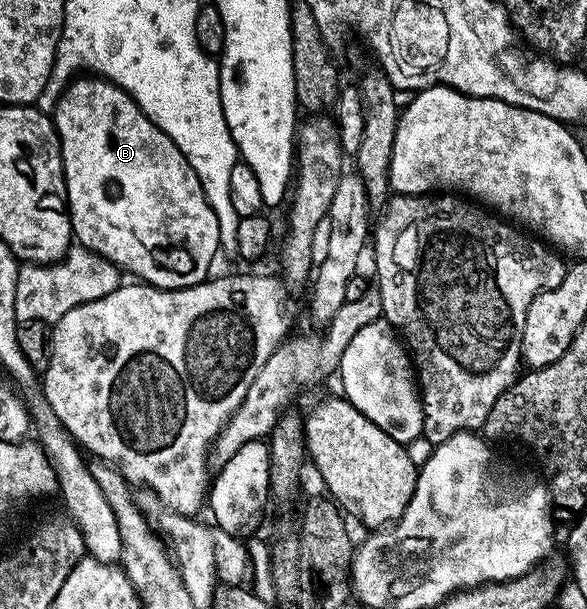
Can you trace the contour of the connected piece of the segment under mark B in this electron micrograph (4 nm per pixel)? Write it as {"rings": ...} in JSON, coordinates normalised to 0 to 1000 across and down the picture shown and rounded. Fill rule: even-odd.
{"rings":[[[162,122],[131,123],[95,167],[92,202],[95,217],[102,223],[102,258],[112,299],[112,333],[116,351],[123,358],[123,386],[128,399],[135,406],[164,414],[213,448],[227,447],[232,452],[227,455],[233,461],[257,466],[262,473],[329,473],[330,468],[346,466],[349,460],[356,458],[354,438],[359,437],[368,414],[376,412],[371,358],[365,358],[365,345],[358,345],[358,338],[351,332],[351,319],[344,312],[344,299],[337,292],[330,273],[324,273],[324,266],[313,258],[310,246],[303,246],[303,240],[296,240],[293,228],[233,174],[225,156],[203,144],[199,138],[191,138]]]}

